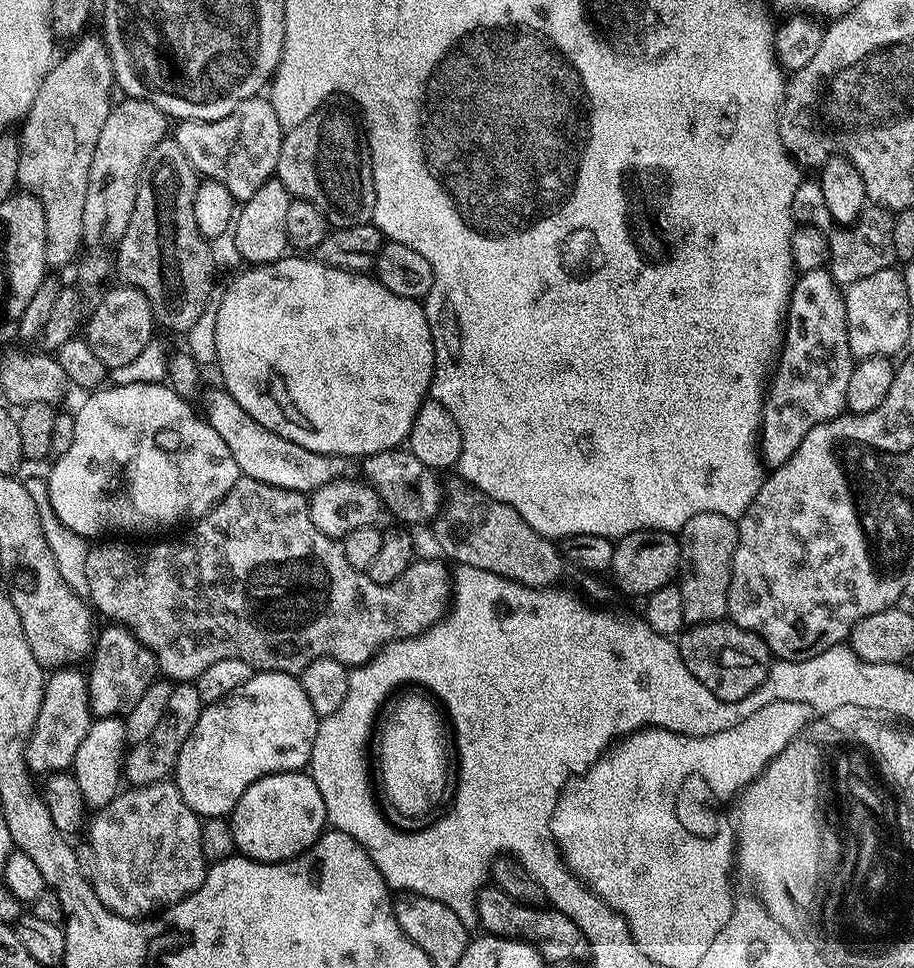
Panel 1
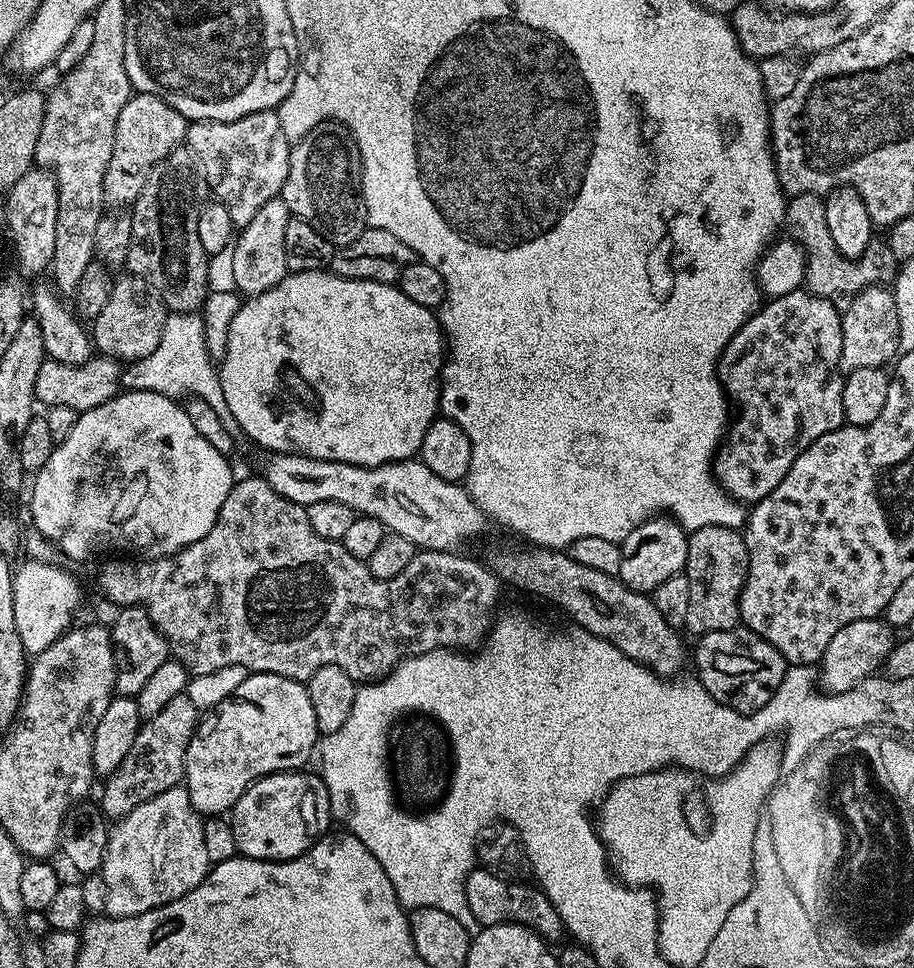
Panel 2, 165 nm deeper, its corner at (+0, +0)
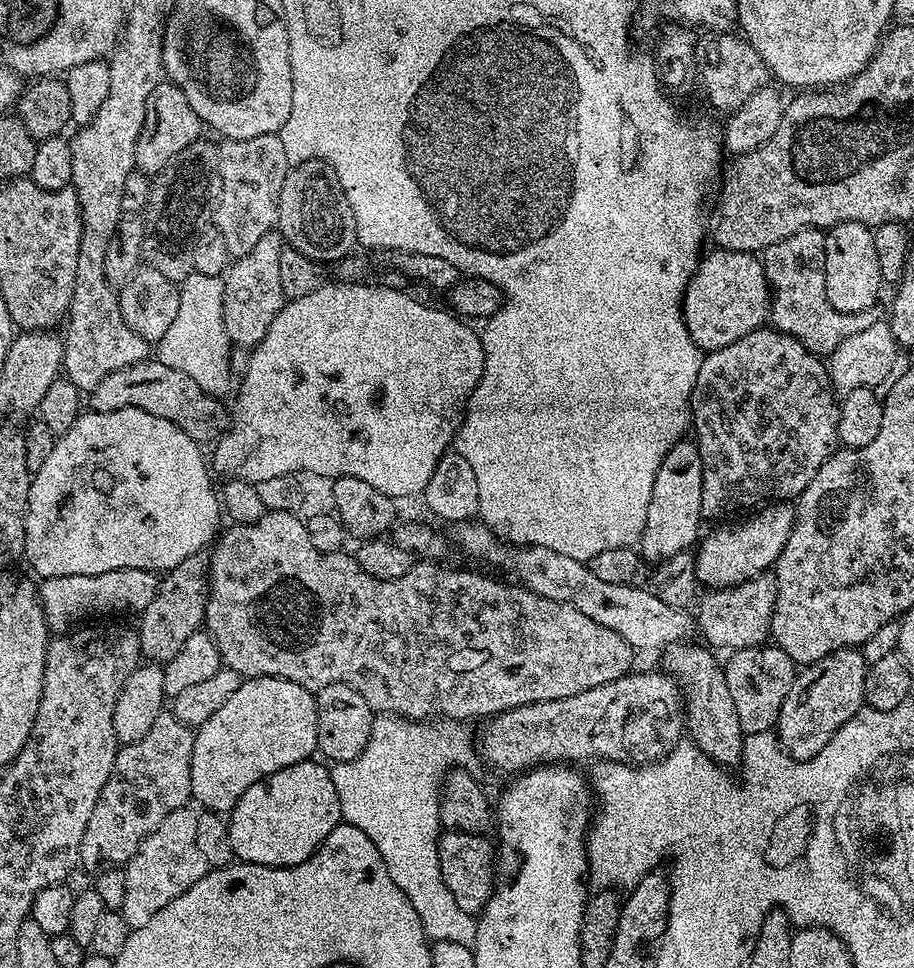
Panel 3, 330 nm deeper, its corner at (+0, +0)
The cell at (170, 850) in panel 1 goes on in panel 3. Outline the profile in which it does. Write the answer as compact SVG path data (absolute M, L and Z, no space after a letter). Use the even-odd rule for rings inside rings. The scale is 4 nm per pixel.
M185 806L174 810L164 821L151 832L138 846L134 858L124 868L126 878L126 899L118 909L131 929L146 926L166 902L174 902L178 894L186 894L198 878L202 878L210 870L206 858L202 858L202 850L198 850L196 841L195 811Z

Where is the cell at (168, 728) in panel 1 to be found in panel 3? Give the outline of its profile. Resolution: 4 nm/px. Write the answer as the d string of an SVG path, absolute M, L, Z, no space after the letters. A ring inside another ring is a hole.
M165 710L158 722L150 726L146 738L125 744L117 751L114 770L110 770L110 778L106 778L106 786L102 786L102 794L98 794L94 814L90 814L90 822L86 822L86 834L82 834L80 864L83 867L99 869L103 864L127 865L145 838L170 813L189 803L192 795L190 766L195 741L193 729Z

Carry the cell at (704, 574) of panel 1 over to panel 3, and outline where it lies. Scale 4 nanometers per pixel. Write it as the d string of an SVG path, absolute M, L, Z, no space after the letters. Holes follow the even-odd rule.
M771 571L759 572L757 576L751 576L749 580L741 584L731 584L728 588L718 588L705 591L705 596L699 597L700 609L695 609L694 624L701 632L703 643L713 649L728 648L758 648L769 639L772 631L772 615L774 614L774 602L776 601L776 577Z

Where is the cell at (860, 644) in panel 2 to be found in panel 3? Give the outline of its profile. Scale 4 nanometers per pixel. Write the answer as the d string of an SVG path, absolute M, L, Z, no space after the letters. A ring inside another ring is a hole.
M859 647L834 650L830 654L826 654L826 658L807 665L790 686L790 690L782 702L780 717L776 720L774 732L780 741L780 747L794 760L809 760L819 754L822 746L826 746L826 742L830 742L830 738L838 729L853 714L865 707L864 683L867 673L868 665L864 663L864 654Z

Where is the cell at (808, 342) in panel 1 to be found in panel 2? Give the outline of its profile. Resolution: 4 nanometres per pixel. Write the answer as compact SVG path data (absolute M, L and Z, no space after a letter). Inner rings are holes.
M807 290L771 297L730 338L730 342L720 355L720 361L716 363L716 374L720 377L720 386L724 389L724 395L734 405L734 415L731 417L728 431L716 453L714 475L720 487L725 488L734 499L739 500L745 506L751 506L758 503L762 498L766 498L766 494L770 494L770 490L774 490L774 486L778 486L778 482L782 482L782 478L786 478L786 470L790 470L790 466L794 466L794 458L798 458L798 454L802 454L802 450L806 450L814 441L822 438L822 434L830 434L830 430L838 430L844 427L844 411L842 410L844 376L840 369L841 358L841 309L837 305L831 304L826 298L816 296Z

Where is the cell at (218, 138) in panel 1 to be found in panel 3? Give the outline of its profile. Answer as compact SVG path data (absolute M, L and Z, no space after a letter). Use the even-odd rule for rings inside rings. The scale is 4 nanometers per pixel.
M258 134L258 138L237 140L224 138L219 141L218 147L220 170L218 195L214 200L214 226L226 242L229 257L239 258L254 250L262 234L276 228L282 182L286 182L290 165L286 158L286 146L282 146L282 138L278 134Z

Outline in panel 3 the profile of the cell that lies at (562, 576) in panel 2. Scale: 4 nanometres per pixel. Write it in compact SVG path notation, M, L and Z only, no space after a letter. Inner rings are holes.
M681 642L667 649L663 653L663 671L671 676L682 689L686 732L691 743L721 766L737 765L743 748L744 736L741 724L738 722L730 688L726 683L723 665L709 647L700 642L692 643Z

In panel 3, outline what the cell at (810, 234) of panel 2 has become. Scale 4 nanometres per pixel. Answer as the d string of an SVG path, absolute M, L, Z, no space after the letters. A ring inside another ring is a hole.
M803 228L790 234L790 238L782 238L782 242L774 242L774 246L764 249L762 259L772 293L771 327L802 341L810 351L831 354L850 338L850 334L858 334L882 319L879 307L861 312L839 312L830 306L830 298L826 298L824 232L821 229Z

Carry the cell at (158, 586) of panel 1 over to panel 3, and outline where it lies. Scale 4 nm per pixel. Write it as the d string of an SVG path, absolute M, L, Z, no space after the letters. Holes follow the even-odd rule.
M265 511L262 518L249 524L233 523L228 526L232 528L225 527L211 549L213 552L208 565L208 601L204 610L203 627L218 646L221 665L234 670L241 678L273 676L294 682L313 694L331 684L345 684L358 690L358 694L366 698L376 714L406 716L409 720L421 722L440 717L472 722L475 716L491 718L499 712L518 706L570 698L574 694L582 694L582 690L614 682L633 671L634 650L626 642L626 638L622 638L622 634L614 634L614 630L606 630L606 626L586 618L582 610L574 610L574 606L566 602L542 598L516 582L503 584L500 580L482 576L478 572L467 572L464 568L447 568L447 563L444 562L416 562L410 570L406 570L406 574L402 574L402 578L379 580L366 574L366 570L362 570L362 566L358 566L358 562L349 553L347 556L347 551L314 550L310 534L306 534L306 523L298 517L300 516L296 512Z

